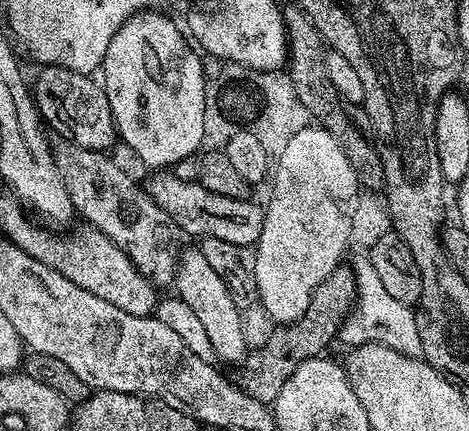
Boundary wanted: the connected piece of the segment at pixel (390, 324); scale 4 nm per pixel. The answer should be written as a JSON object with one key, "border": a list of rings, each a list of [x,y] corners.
{"border":[[[367,256],[353,260],[351,267],[356,276],[356,304],[354,311],[349,313],[340,327],[339,344],[355,347],[378,343],[399,353],[405,353],[408,357],[420,357],[418,323],[413,306],[398,303],[398,299],[388,294],[381,277],[374,272],[374,263]]]}

